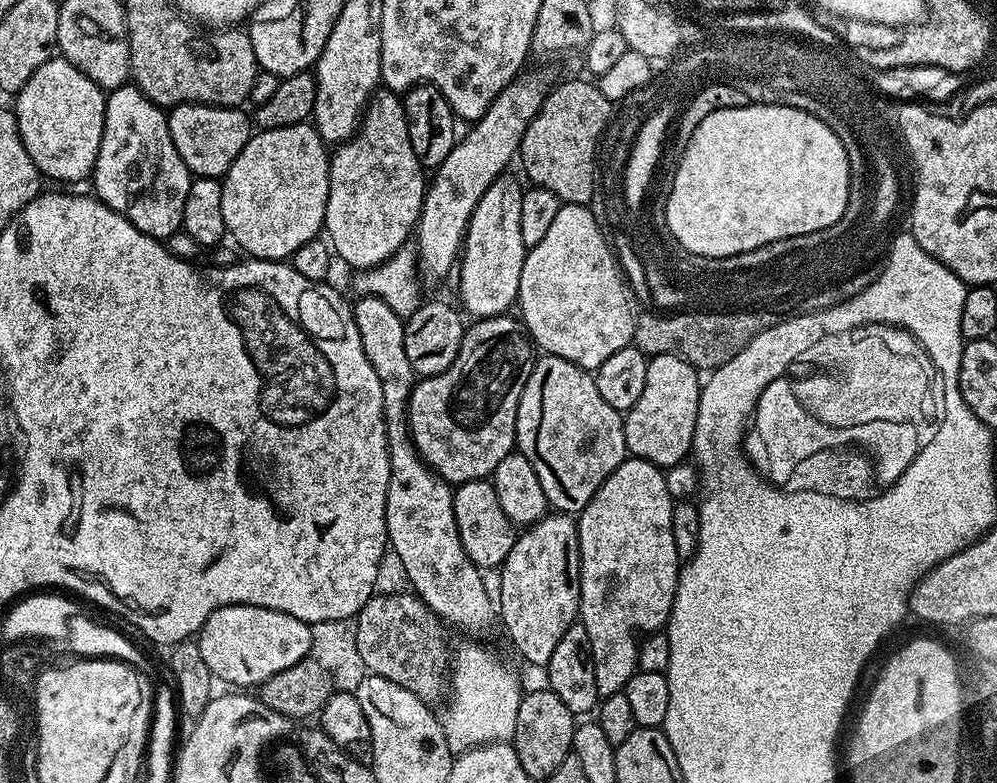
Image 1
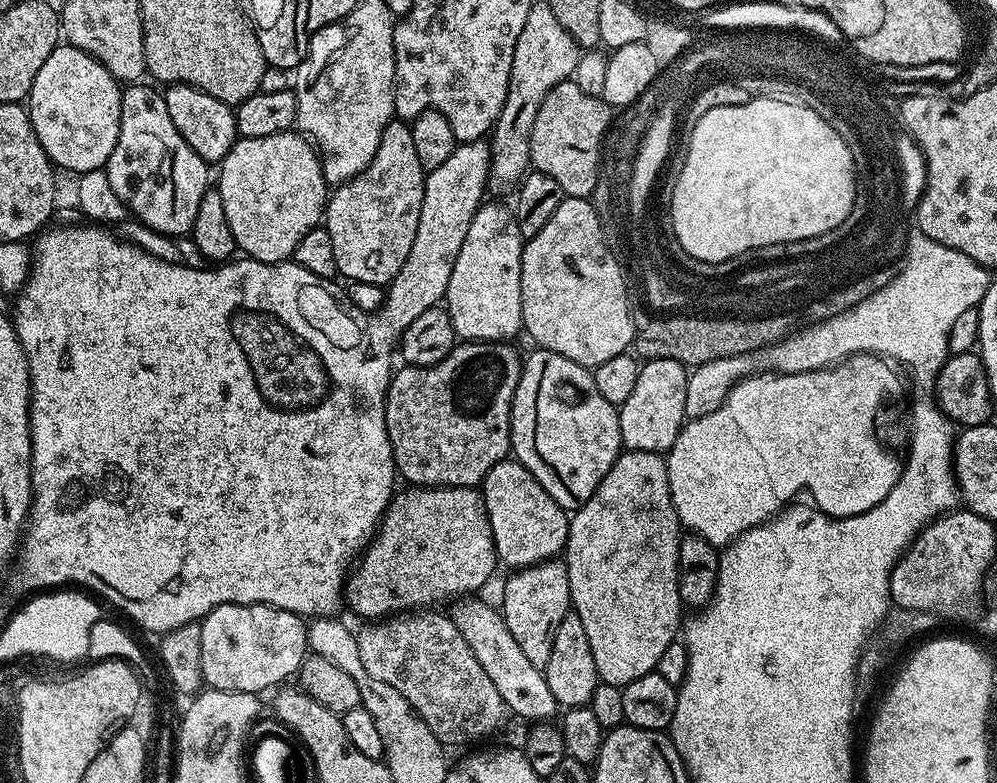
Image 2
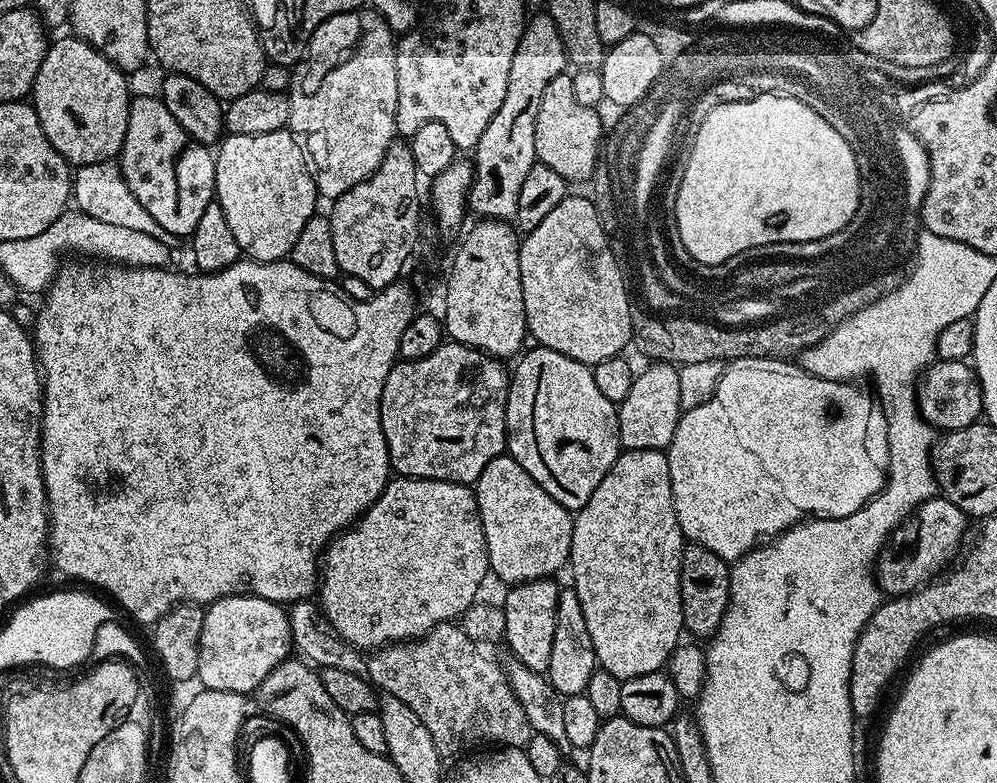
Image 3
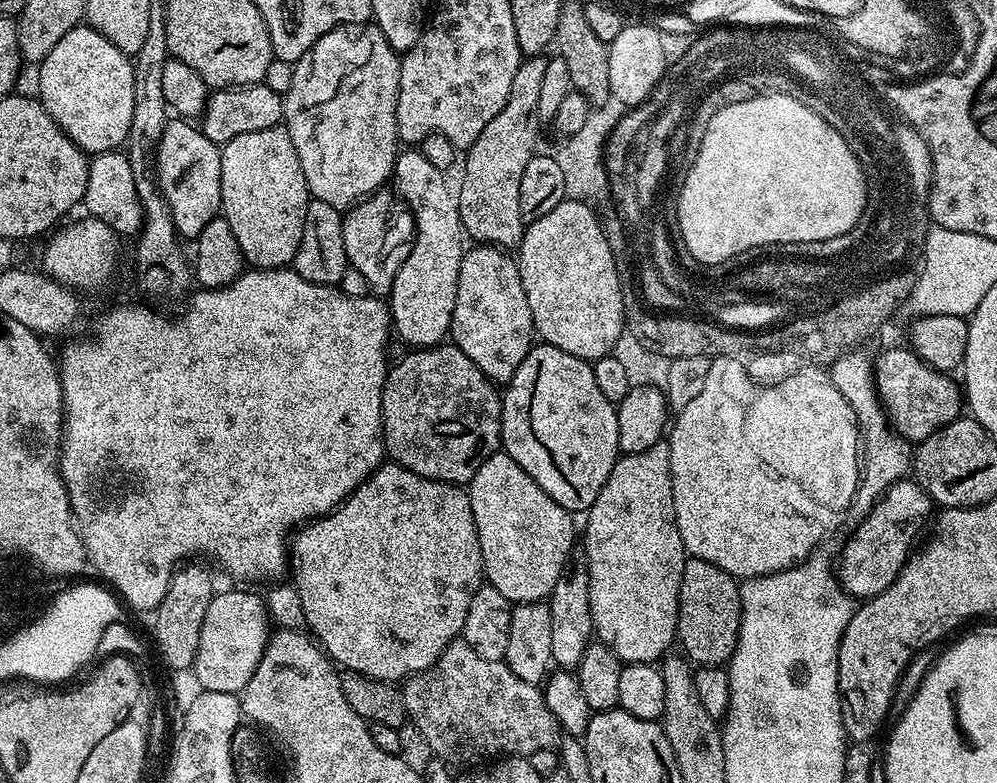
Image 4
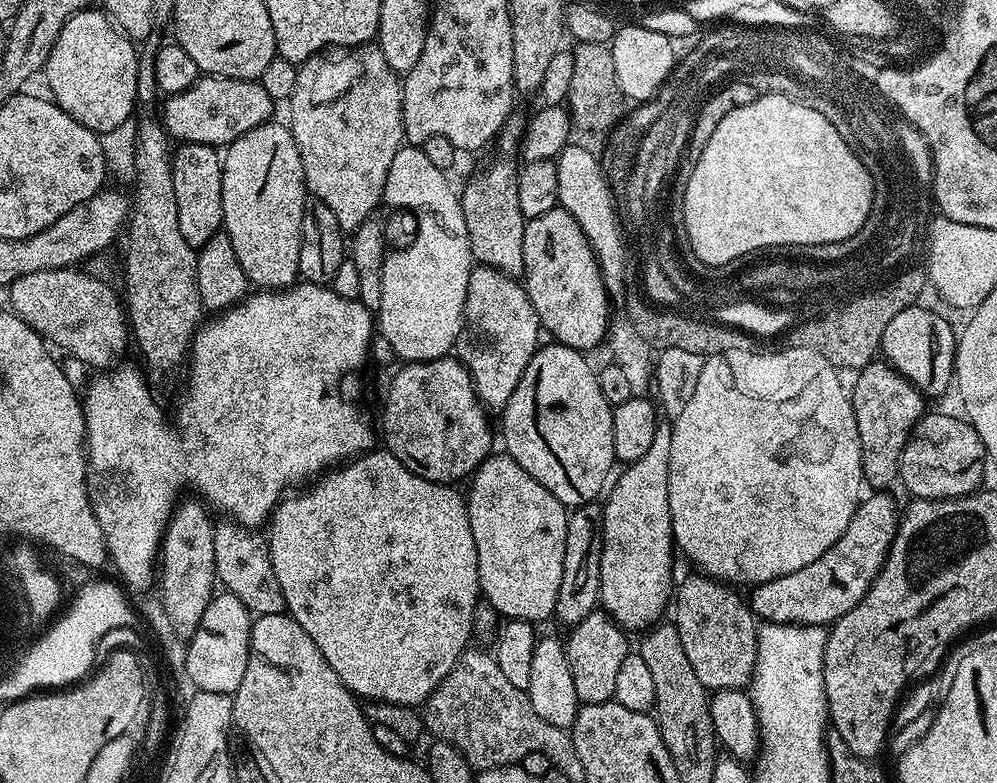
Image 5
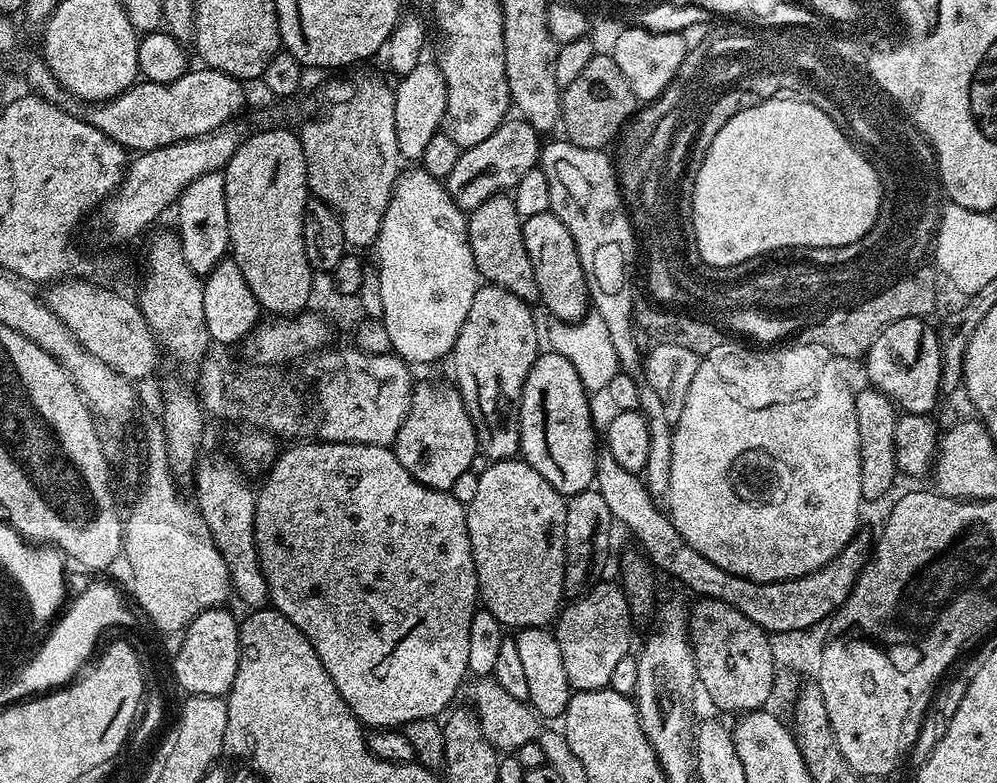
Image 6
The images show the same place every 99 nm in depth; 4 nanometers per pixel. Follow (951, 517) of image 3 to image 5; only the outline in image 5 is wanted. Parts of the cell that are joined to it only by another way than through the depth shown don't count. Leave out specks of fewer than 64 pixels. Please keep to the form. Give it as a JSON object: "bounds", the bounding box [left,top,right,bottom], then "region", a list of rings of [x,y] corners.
{"bounds":[750,490,901,626],"region":[[[880,490],[875,494],[868,495],[865,495],[857,504],[856,512],[850,518],[850,526],[846,526],[842,538],[838,538],[838,542],[834,542],[834,546],[830,546],[830,550],[826,550],[826,554],[822,554],[822,558],[810,562],[810,566],[802,566],[802,570],[794,570],[794,574],[774,578],[770,582],[755,585],[751,589],[750,607],[761,621],[770,624],[831,626],[838,618],[842,618],[842,614],[854,610],[854,606],[858,606],[858,602],[862,602],[862,598],[870,590],[874,578],[878,578],[878,574],[886,562],[901,518],[901,513],[898,508],[896,512],[896,504],[888,497],[887,491]]]}

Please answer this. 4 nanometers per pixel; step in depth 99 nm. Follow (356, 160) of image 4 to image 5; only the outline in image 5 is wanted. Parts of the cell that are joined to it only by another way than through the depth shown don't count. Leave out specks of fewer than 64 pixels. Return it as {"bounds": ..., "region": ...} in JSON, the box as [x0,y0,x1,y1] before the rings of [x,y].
{"bounds":[287,43,405,234],"region":[[[375,43],[362,44],[358,48],[346,48],[343,50],[332,50],[327,54],[311,56],[309,60],[297,67],[298,82],[294,82],[294,94],[287,105],[290,127],[294,142],[300,148],[300,157],[304,167],[304,187],[315,199],[321,200],[326,206],[330,206],[334,218],[338,218],[338,226],[345,232],[351,234],[365,224],[373,215],[376,207],[381,207],[384,198],[384,187],[386,186],[386,174],[390,170],[390,162],[394,162],[394,154],[405,143],[404,119],[402,118],[402,80],[401,77],[390,68],[389,63],[383,58],[382,50]]]}

